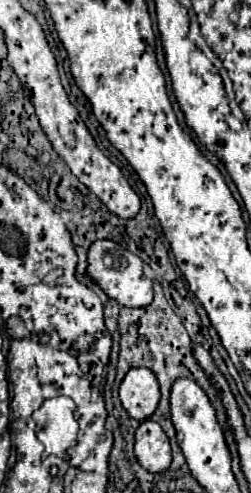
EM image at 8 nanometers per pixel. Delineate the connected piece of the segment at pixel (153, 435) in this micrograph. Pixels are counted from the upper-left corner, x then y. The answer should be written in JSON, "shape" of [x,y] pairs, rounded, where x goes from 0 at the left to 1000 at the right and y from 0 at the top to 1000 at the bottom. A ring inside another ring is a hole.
{"shape":[[[598,850],[566,854],[534,882],[534,919],[550,927],[550,939],[598,955],[598,959],[645,959],[645,951],[677,947],[685,919],[677,899],[645,866]]]}

